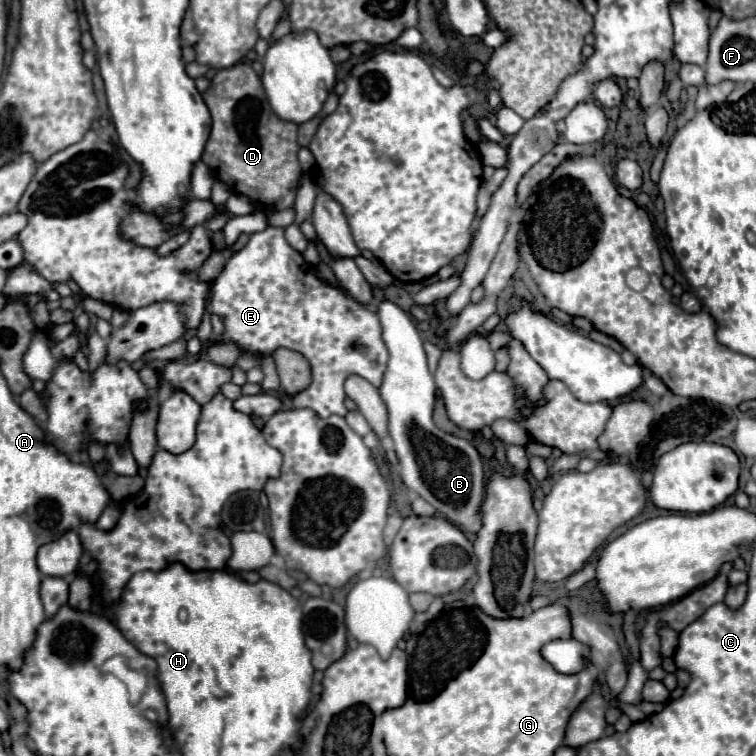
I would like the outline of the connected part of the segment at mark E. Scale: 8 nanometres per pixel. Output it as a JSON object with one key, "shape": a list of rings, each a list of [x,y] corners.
{"shape":[[[269,225],[265,231],[251,235],[249,243],[227,261],[223,273],[215,279],[213,301],[209,311],[221,315],[225,321],[225,333],[219,337],[223,343],[233,341],[245,351],[257,351],[263,355],[273,353],[281,345],[299,351],[309,359],[313,369],[313,383],[305,391],[293,397],[293,407],[309,407],[321,417],[345,415],[347,409],[343,405],[345,399],[343,383],[349,373],[357,373],[375,387],[381,387],[389,353],[381,337],[379,317],[377,313],[353,303],[339,289],[323,283],[317,277],[315,267],[309,267],[305,263],[301,253],[297,253],[285,241],[283,233],[285,233],[283,227]]]}

